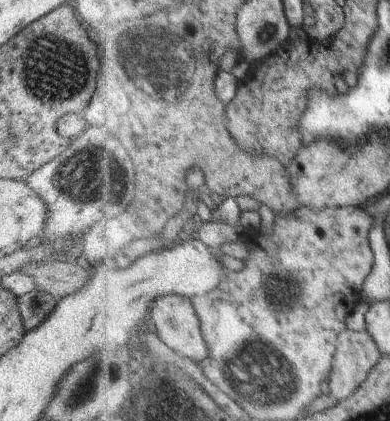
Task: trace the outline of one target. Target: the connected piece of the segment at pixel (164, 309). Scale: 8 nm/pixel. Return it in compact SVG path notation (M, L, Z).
M172 294L162 296L154 303L153 311L148 315L156 328L158 335L163 339L164 343L176 352L186 354L186 357L192 359L206 359L210 355L208 343L204 339L204 321L200 315L200 310L196 307L196 301L193 297L189 298L183 295Z

